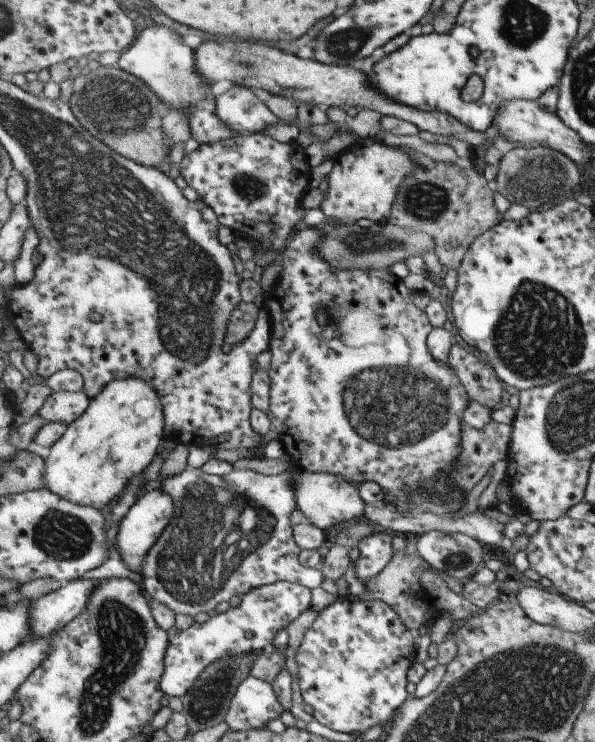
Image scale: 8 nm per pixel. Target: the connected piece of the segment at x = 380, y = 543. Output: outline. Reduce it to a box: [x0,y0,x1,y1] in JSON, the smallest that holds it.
[355,531,395,582]

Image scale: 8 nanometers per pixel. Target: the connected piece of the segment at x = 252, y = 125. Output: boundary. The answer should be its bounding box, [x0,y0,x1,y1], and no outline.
[217,84,286,135]

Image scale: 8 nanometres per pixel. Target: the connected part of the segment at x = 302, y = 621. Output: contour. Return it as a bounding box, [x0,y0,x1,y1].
[284,607,319,679]

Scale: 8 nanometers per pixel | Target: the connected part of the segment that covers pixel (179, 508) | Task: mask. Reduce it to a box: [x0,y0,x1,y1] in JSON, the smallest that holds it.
[143,467,325,616]

